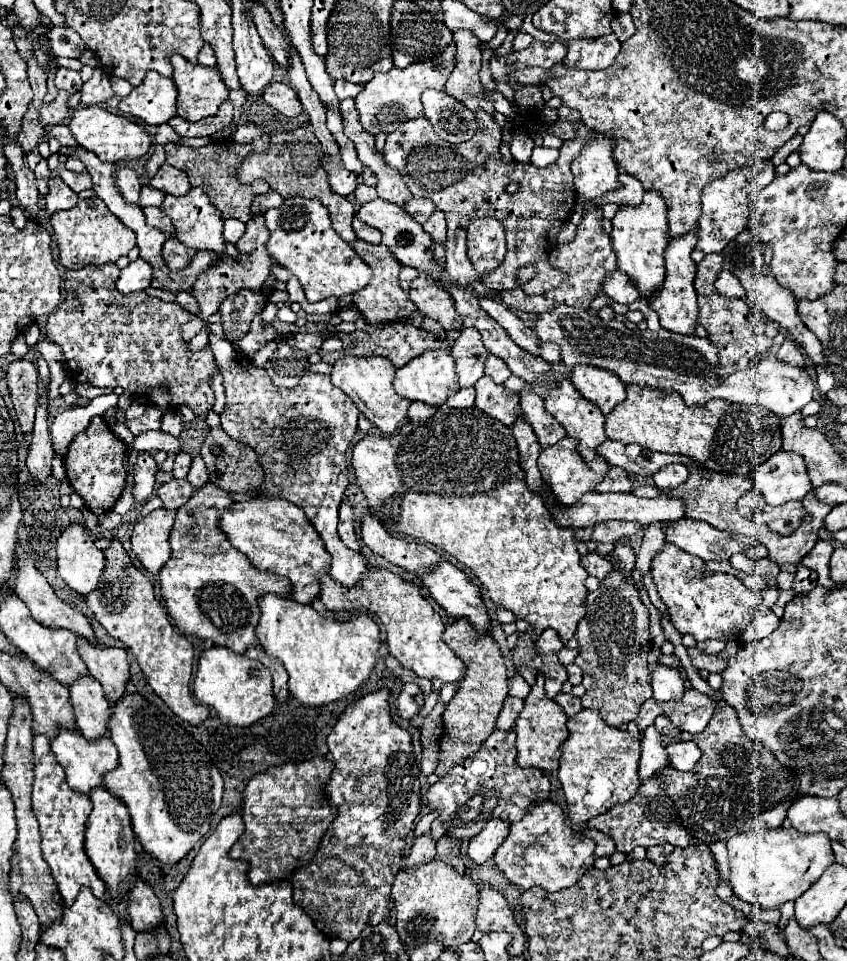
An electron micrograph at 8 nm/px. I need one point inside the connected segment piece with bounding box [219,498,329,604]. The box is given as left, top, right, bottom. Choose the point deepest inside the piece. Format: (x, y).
(275, 535)

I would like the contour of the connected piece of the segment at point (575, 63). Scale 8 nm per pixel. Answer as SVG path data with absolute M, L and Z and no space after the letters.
M609 34L601 40L575 40L569 44L563 64L567 68L581 70L605 70L609 68L621 50L621 42L615 34Z

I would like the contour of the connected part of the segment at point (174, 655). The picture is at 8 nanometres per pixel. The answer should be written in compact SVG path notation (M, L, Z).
M113 540L105 550L105 570L97 584L97 588L85 596L85 604L97 618L97 622L109 632L109 636L121 640L137 658L147 682L155 690L155 694L191 726L199 726L207 720L209 708L191 698L191 674L193 674L193 644L179 634L163 604L155 598L153 584L149 578L139 572L133 564L125 548L119 540Z

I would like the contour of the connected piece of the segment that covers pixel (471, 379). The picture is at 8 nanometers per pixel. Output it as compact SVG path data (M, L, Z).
M463 328L461 336L455 340L451 348L451 356L455 358L459 384L461 388L467 388L473 386L483 376L483 368L489 352L483 346L481 334L475 328Z

